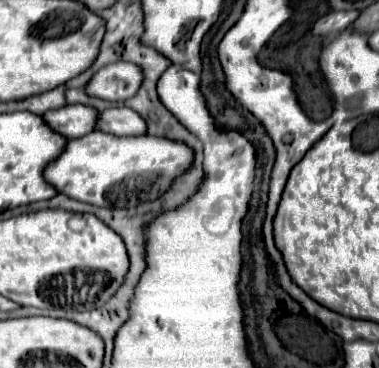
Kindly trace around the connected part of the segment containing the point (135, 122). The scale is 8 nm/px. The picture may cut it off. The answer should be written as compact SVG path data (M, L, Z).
M108 108L98 114L98 132L114 136L140 136L146 132L146 122L130 108Z

